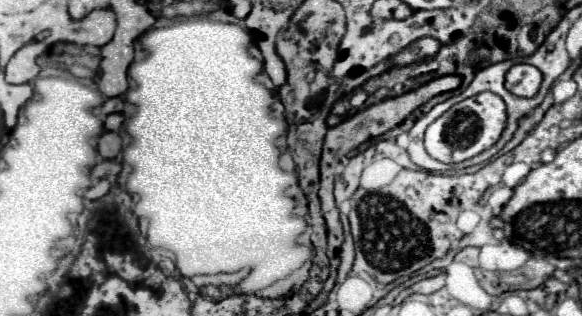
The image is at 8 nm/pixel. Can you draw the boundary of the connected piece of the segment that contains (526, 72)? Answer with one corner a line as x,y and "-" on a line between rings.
516,64
506,74
506,88
516,96
532,98
538,94
540,84
542,84
542,72
538,72
538,68
530,64

